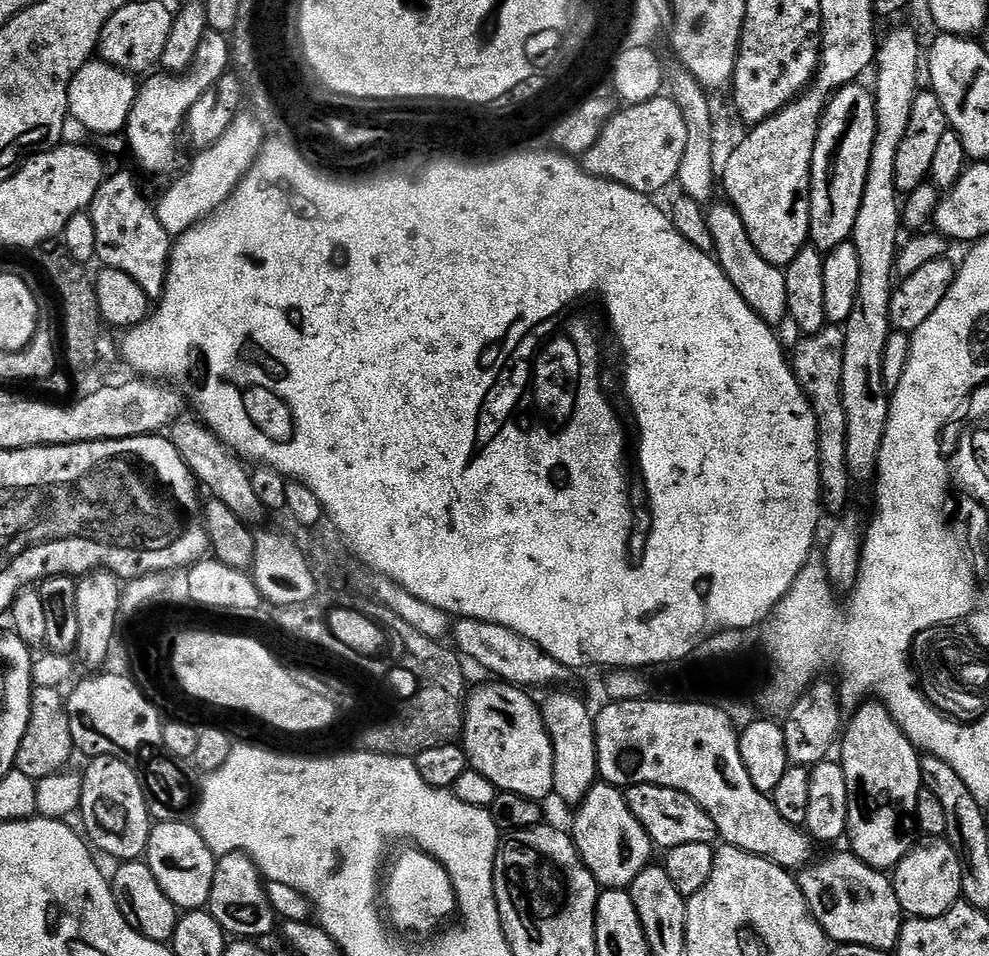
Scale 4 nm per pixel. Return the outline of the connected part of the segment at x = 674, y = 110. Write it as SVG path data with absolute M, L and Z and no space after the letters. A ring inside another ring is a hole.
M664 94L621 108L621 112L613 111L598 140L583 156L582 167L591 176L613 180L643 196L655 197L679 174L686 147L685 119L674 100Z

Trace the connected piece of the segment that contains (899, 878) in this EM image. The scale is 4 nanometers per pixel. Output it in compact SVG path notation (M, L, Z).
M928 838L925 844L909 847L908 852L895 866L890 879L894 886L894 894L898 894L900 911L905 917L925 920L926 918L938 918L946 914L955 904L961 903L962 897L962 862L955 848L944 838Z

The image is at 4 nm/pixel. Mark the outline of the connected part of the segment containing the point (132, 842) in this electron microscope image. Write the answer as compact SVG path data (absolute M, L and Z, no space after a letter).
M112 755L91 757L88 764L82 772L79 809L89 843L118 862L141 859L154 824L140 779L125 760Z

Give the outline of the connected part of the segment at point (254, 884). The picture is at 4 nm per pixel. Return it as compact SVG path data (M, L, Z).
M231 852L219 857L214 870L214 886L210 886L210 898L206 911L212 915L214 922L222 926L222 930L232 938L260 938L256 936L268 936L278 924L278 917L270 906L270 900L264 890L266 881L260 874L259 868L244 852Z

